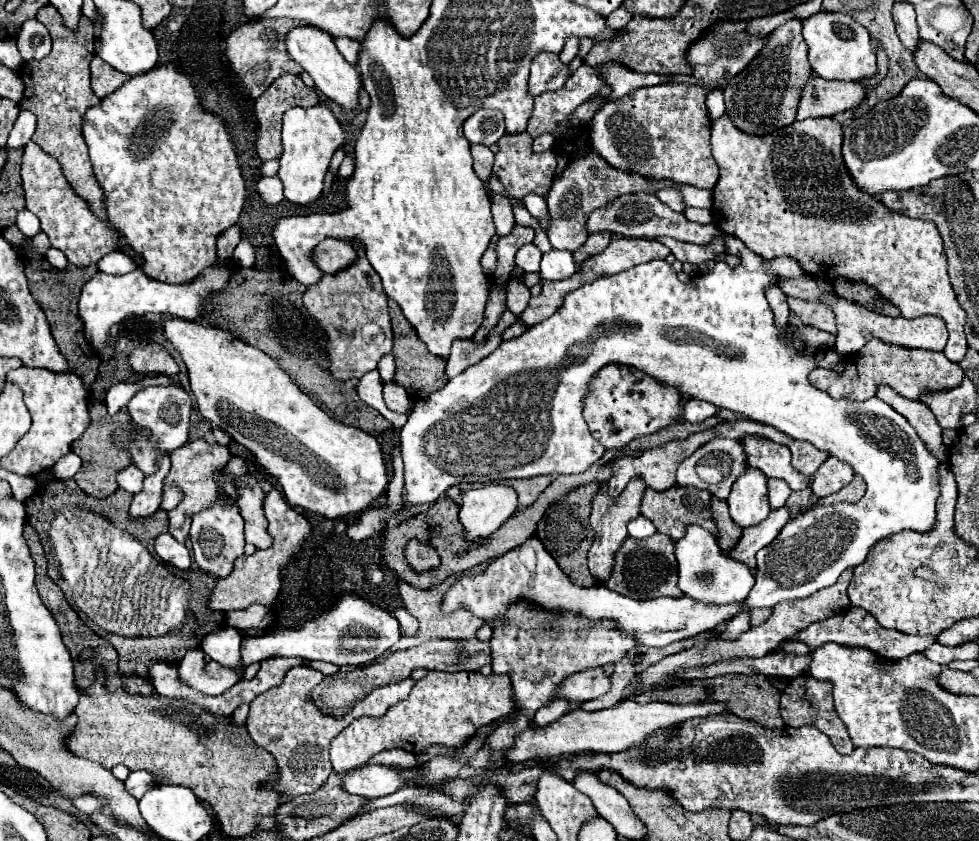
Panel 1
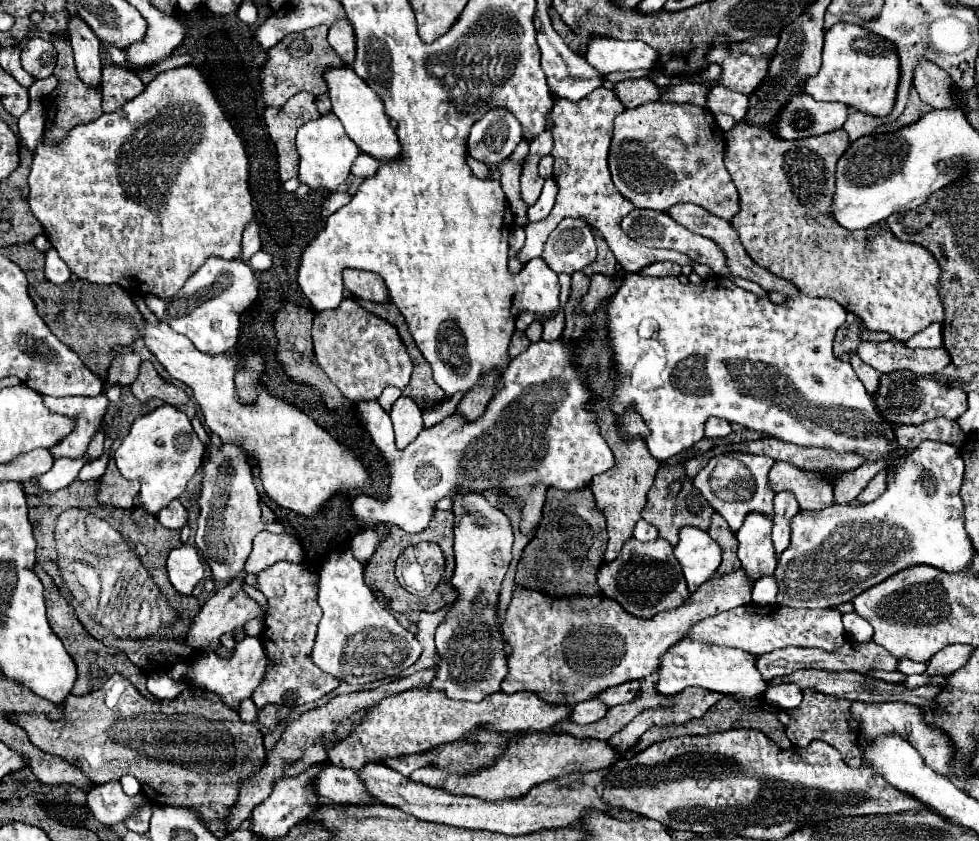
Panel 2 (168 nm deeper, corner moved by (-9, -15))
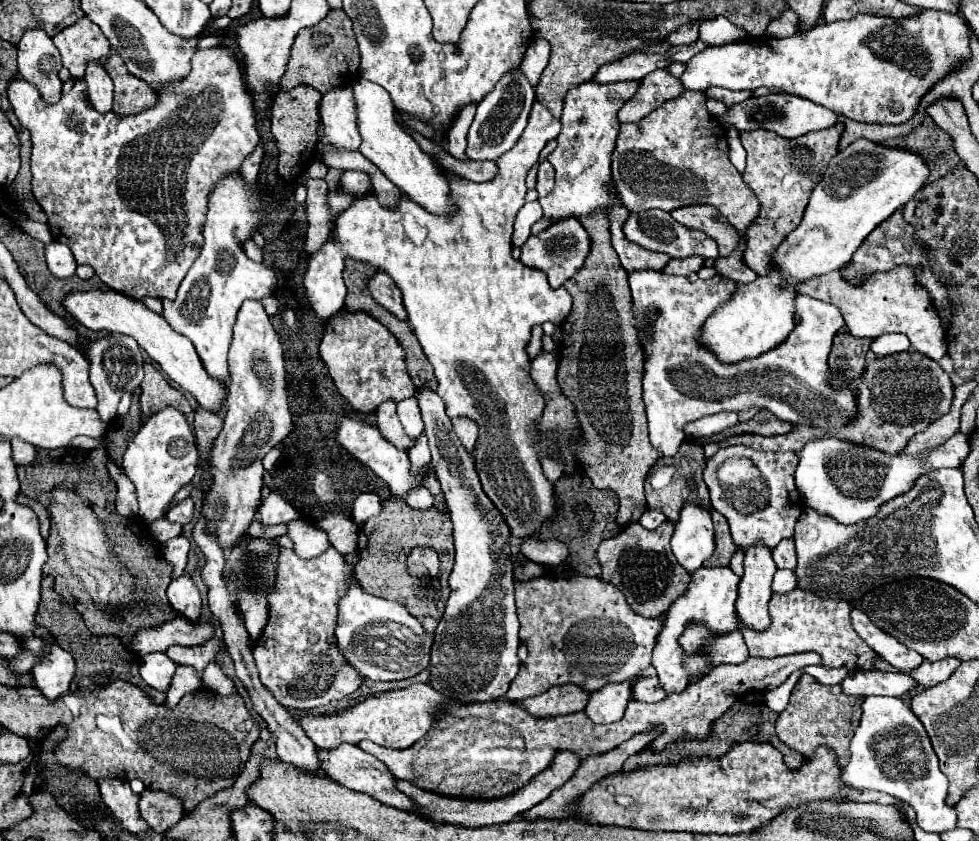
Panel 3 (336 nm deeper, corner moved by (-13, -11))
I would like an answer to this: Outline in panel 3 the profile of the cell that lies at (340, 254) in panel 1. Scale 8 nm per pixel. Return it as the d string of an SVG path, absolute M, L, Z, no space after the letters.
M379 271L377 275L373 275L373 279L369 279L369 291L373 295L373 299L385 307L387 311L391 311L397 319L407 321L407 311L403 307L403 299L401 299L401 289L395 285L395 281L385 273Z

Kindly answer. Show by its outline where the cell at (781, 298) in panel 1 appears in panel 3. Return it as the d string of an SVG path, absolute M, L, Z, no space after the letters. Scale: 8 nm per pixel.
M649 209L649 211L643 211L643 213L629 213L629 217L623 223L623 233L625 233L627 241L637 243L639 247L645 247L647 251L667 253L673 259L685 259L685 257L691 257L691 255L717 259L717 255L719 255L717 243L709 235L695 231L695 229L687 229L681 223L677 223L669 213L657 211L657 209Z

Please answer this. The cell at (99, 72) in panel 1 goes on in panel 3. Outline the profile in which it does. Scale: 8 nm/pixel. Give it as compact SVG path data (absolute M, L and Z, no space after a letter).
M117 53L105 59L103 69L109 73L115 85L113 111L117 115L137 115L139 111L145 111L157 103L157 93L147 83L141 83L141 79L135 79Z

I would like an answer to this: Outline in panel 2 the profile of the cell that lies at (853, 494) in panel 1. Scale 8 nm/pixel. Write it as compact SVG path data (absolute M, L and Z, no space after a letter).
M879 471L879 473L869 481L869 485L861 491L861 495L857 497L857 505L865 505L865 503L875 501L883 491L885 491L885 471Z

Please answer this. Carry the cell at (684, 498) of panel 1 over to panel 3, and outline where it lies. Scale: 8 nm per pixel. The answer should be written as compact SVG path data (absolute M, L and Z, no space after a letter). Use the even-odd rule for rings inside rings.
M691 439L683 441L679 451L673 457L661 458L649 471L644 483L647 507L665 511L667 519L673 521L673 523L677 523L679 511L681 511L685 501L693 501L693 503L697 503L701 507L709 507L711 503L709 503L707 485L703 483L705 463L707 463L707 459L703 455L703 447L697 445ZM674 473L675 477L673 477Z

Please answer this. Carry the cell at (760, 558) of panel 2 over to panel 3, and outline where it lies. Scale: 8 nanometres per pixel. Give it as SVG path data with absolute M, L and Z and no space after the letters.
M767 547L745 549L745 575L741 577L739 597L735 603L735 611L743 627L759 633L769 629L771 617L767 605L773 593L771 581L775 571L777 567Z

